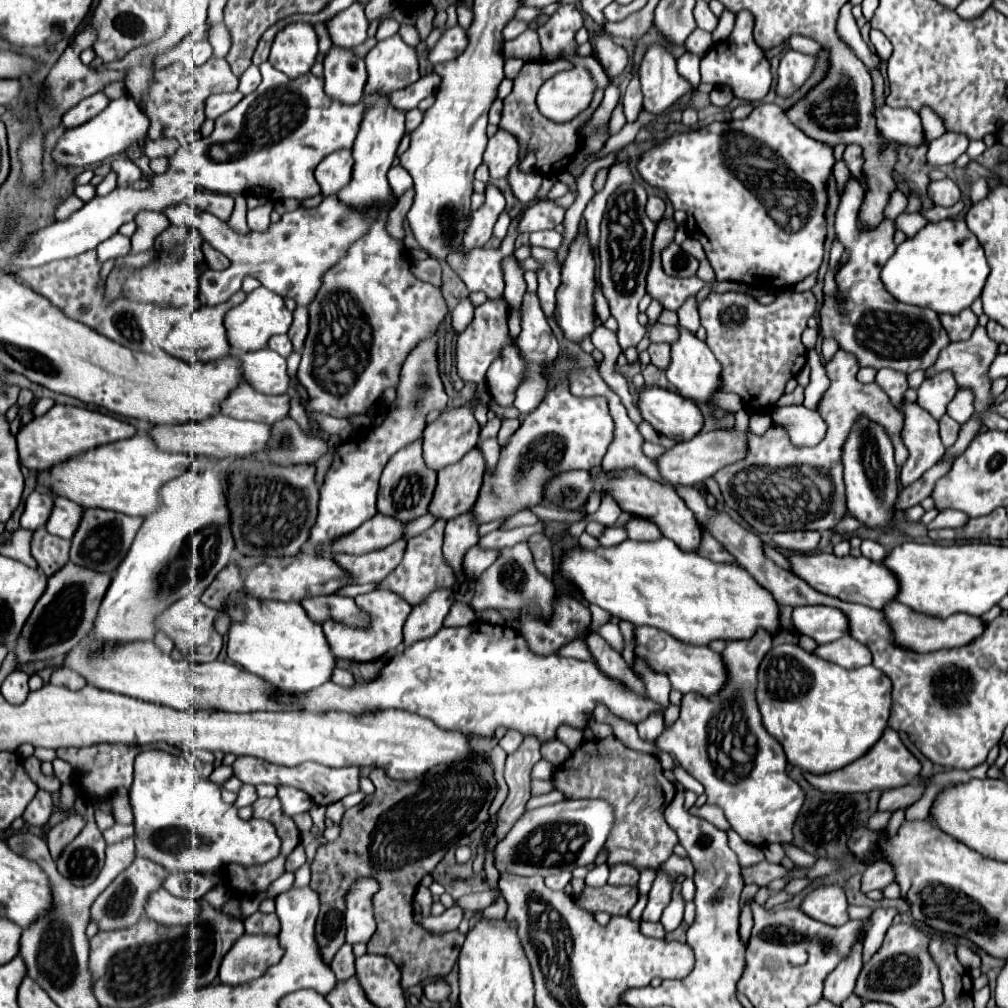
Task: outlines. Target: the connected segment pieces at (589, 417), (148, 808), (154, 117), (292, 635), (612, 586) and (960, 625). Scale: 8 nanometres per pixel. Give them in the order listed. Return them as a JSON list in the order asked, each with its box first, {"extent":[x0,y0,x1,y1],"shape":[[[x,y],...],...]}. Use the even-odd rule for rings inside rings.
[{"extent":[473,382,613,522],"shape":[[[565,382],[553,386],[541,406],[533,410],[513,434],[509,444],[501,448],[501,458],[495,474],[485,474],[473,514],[479,522],[491,522],[503,516],[513,516],[523,508],[541,504],[541,484],[567,468],[591,470],[601,466],[601,460],[613,440],[613,418],[607,408],[607,398],[573,396]]]},{"extent":[129,750,281,872],"shape":[[[143,750],[135,758],[135,780],[129,790],[135,814],[137,856],[173,872],[223,872],[227,864],[265,864],[277,856],[281,840],[267,820],[241,820],[233,804],[221,800],[221,788],[201,780],[185,758],[163,750]]]},{"extent":[145,56,239,140],"shape":[[[212,56],[206,63],[198,67],[199,74],[195,70],[188,70],[183,74],[173,74],[172,66],[155,71],[149,92],[145,96],[145,114],[151,120],[149,138],[177,138],[183,140],[191,130],[199,130],[205,120],[205,100],[211,94],[219,92],[233,92],[237,90],[239,78],[231,72],[229,64],[224,58]]]},{"extent":[227,596,335,692],"shape":[[[245,596],[245,608],[227,608],[233,618],[227,640],[227,656],[247,672],[263,678],[285,692],[309,692],[331,680],[335,654],[331,652],[321,624],[313,622],[299,602],[257,600]]]},{"extent":[559,540,779,644],"shape":[[[625,540],[617,546],[595,550],[569,548],[563,550],[559,558],[559,576],[571,582],[583,596],[587,604],[597,604],[605,608],[611,616],[627,620],[635,626],[653,626],[685,640],[689,644],[709,644],[711,640],[741,640],[755,634],[755,630],[765,628],[769,632],[779,630],[779,604],[773,596],[761,588],[749,572],[737,564],[717,564],[697,556],[695,552],[683,552],[673,540]]]},{"extent":[881,602,985,654],"shape":[[[899,602],[885,604],[881,612],[885,614],[885,620],[887,620],[887,624],[889,624],[891,632],[893,632],[893,644],[895,646],[899,644],[901,648],[913,650],[913,652],[919,652],[919,654],[927,654],[927,652],[935,652],[935,650],[967,644],[969,640],[981,636],[981,628],[985,628],[985,624],[977,616],[953,614],[953,616],[949,616],[945,620],[939,620],[939,618],[917,614],[911,608],[899,604]]]}]

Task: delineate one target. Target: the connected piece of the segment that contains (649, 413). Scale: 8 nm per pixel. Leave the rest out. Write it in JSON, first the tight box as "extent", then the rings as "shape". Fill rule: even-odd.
{"extent":[637,384,703,440],"shape":[[[647,384],[639,392],[637,408],[655,432],[675,440],[689,440],[703,428],[703,414],[699,406],[681,398],[677,392],[655,384]]]}

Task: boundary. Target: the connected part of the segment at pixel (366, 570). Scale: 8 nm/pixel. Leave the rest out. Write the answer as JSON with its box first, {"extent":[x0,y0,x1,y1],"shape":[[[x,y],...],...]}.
{"extent":[333,540,405,584],"shape":[[[401,540],[389,548],[375,550],[363,556],[335,554],[333,560],[341,564],[341,568],[345,568],[353,584],[369,584],[369,582],[381,582],[401,562],[403,552],[405,552],[405,542]]]}

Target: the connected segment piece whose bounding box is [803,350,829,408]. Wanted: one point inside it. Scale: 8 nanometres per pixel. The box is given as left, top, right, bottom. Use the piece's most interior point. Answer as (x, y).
(819, 383)

